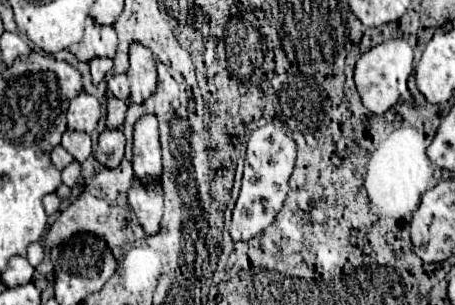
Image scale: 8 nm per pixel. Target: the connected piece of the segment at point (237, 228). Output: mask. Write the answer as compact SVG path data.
M266 124L252 132L246 150L244 178L240 196L232 210L230 236L232 240L250 240L264 229L267 222L273 222L282 208L289 192L290 176L296 162L296 142L272 124Z

